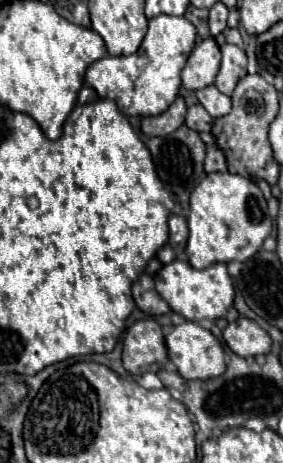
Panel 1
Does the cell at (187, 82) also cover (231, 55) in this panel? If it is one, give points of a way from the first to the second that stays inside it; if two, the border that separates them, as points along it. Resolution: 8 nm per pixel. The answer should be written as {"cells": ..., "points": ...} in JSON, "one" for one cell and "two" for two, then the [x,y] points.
{"cells":"two","points":[[214,84],[218,71],[220,70],[221,63],[221,51],[219,46]]}

